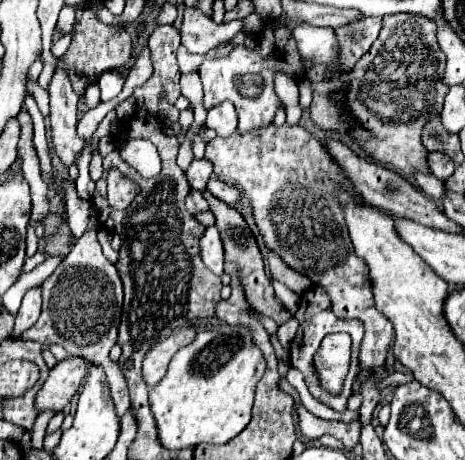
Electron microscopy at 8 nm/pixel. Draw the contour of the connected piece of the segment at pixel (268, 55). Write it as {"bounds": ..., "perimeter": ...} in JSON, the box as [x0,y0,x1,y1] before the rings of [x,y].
{"bounds":[198,19,304,131],"perimeter":[[[282,19],[266,23],[264,31],[258,37],[258,47],[254,51],[246,51],[242,45],[234,47],[232,57],[226,59],[214,59],[204,61],[198,69],[204,85],[204,107],[206,111],[218,105],[222,99],[228,99],[234,103],[238,111],[238,131],[250,131],[256,127],[264,127],[266,123],[274,121],[276,109],[280,105],[280,99],[274,93],[274,71],[280,69],[288,73],[294,79],[300,79],[304,73],[296,43],[292,39],[292,33],[282,27]]]}

